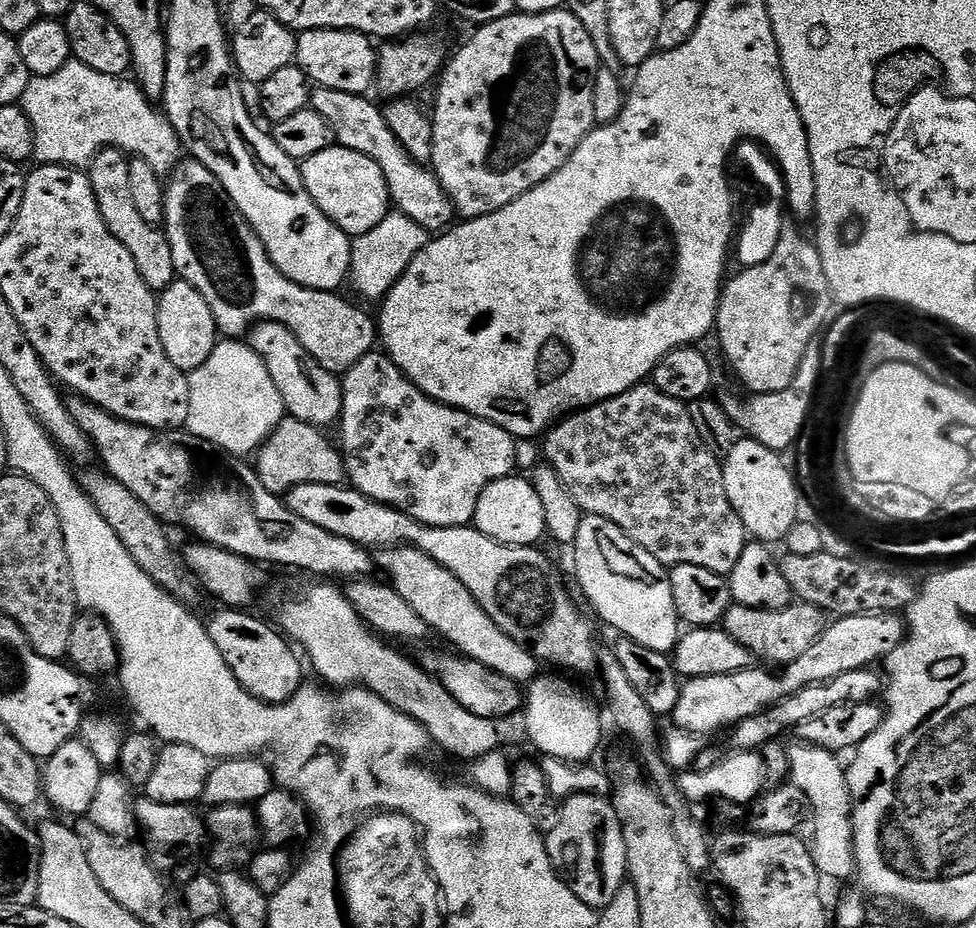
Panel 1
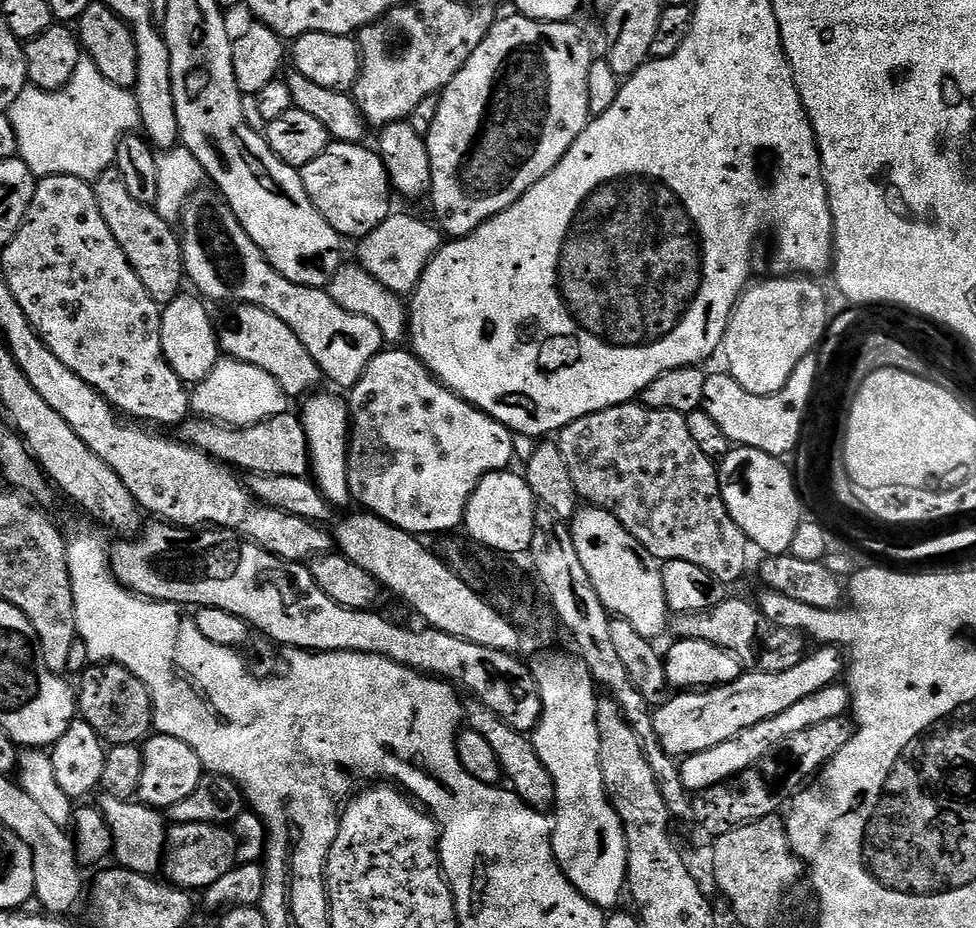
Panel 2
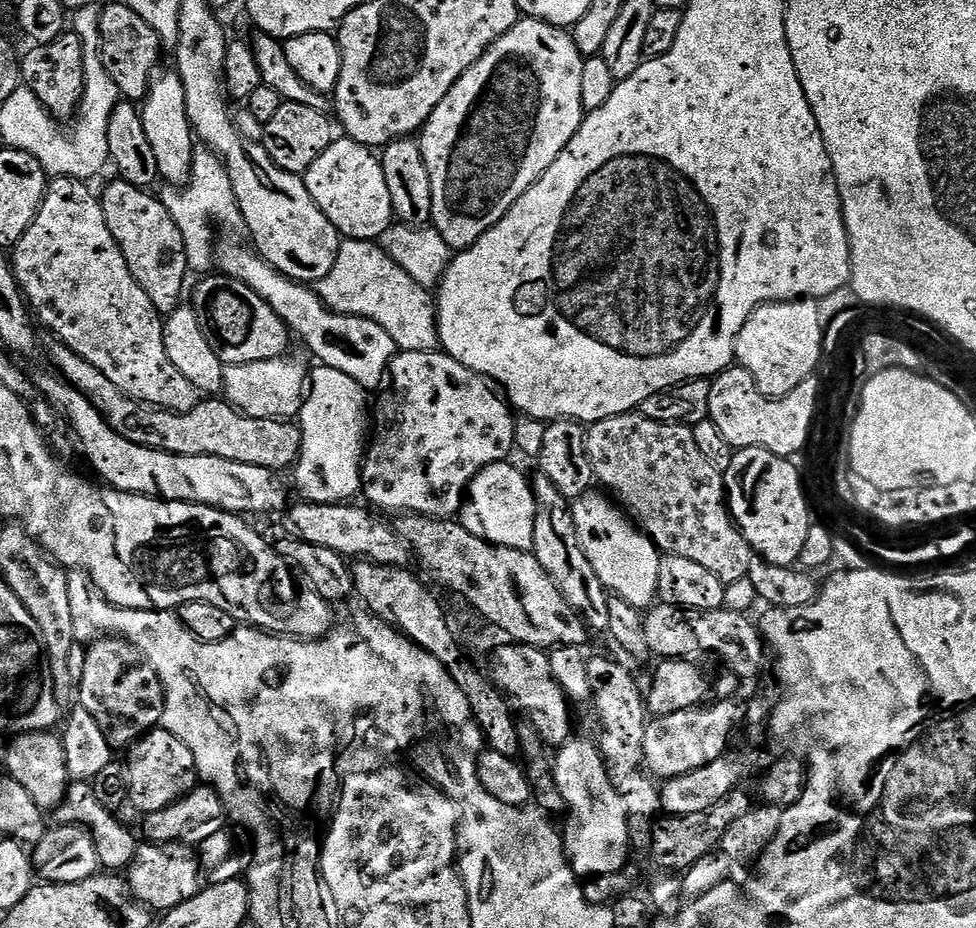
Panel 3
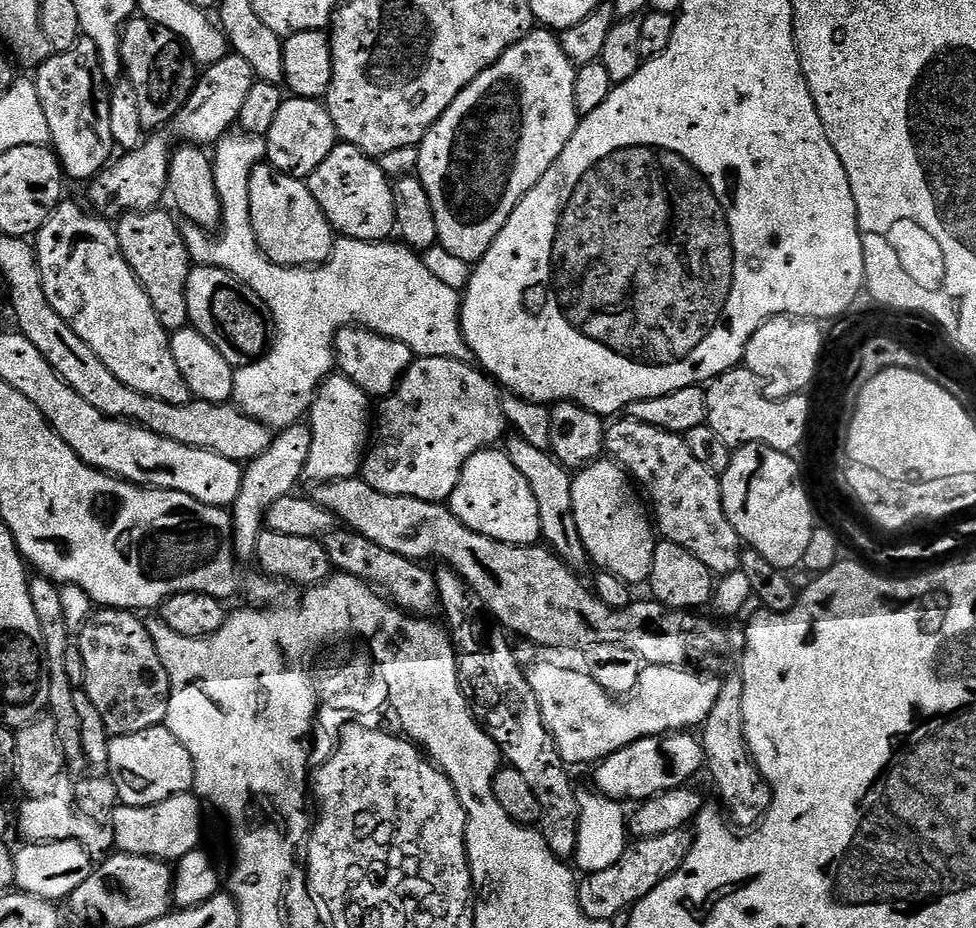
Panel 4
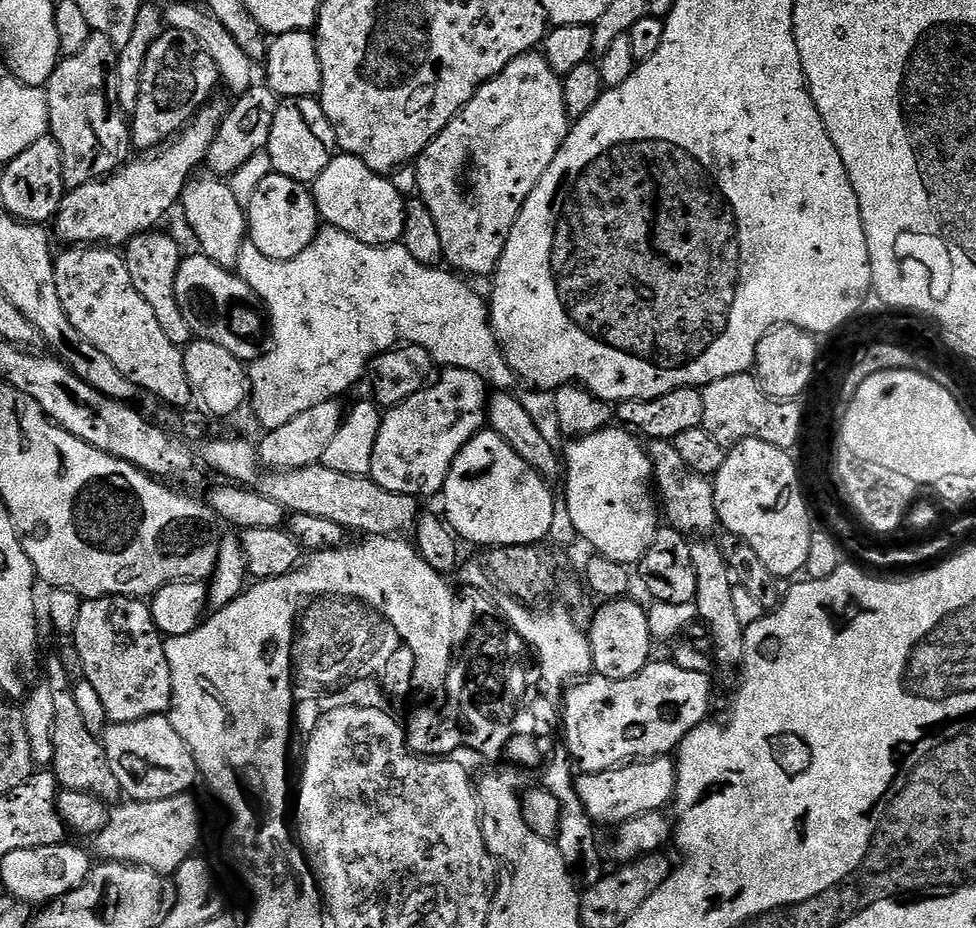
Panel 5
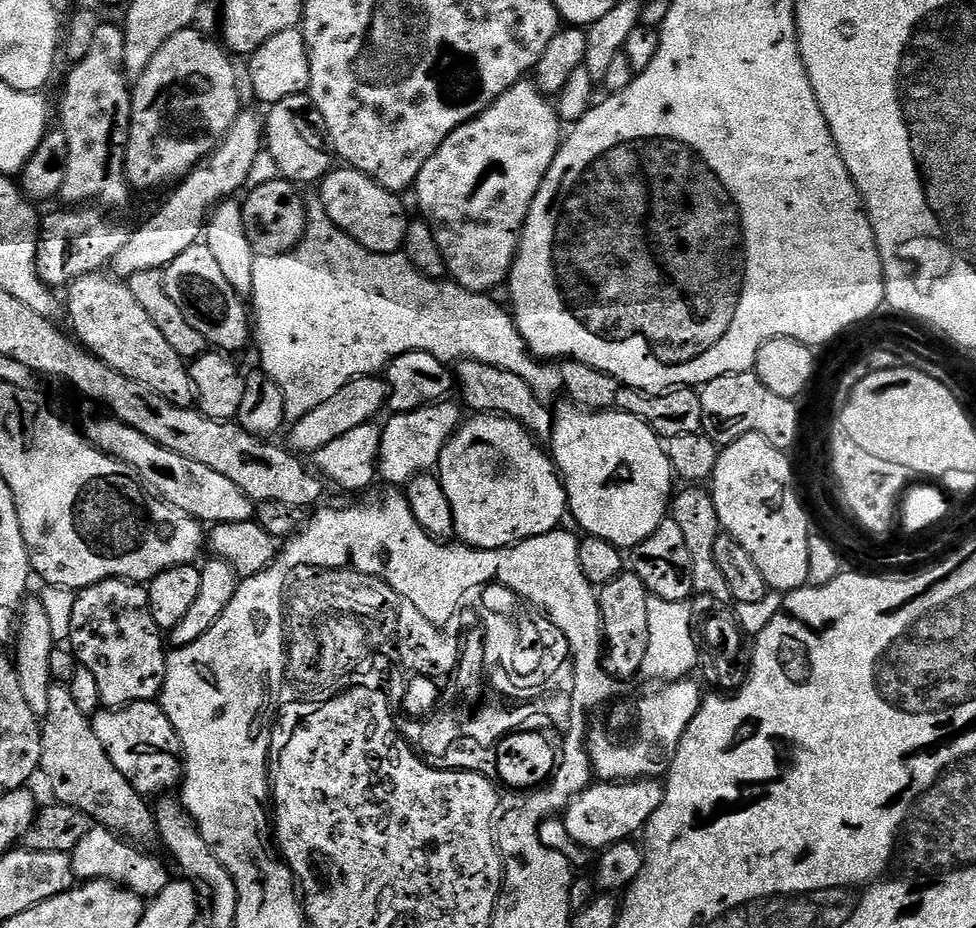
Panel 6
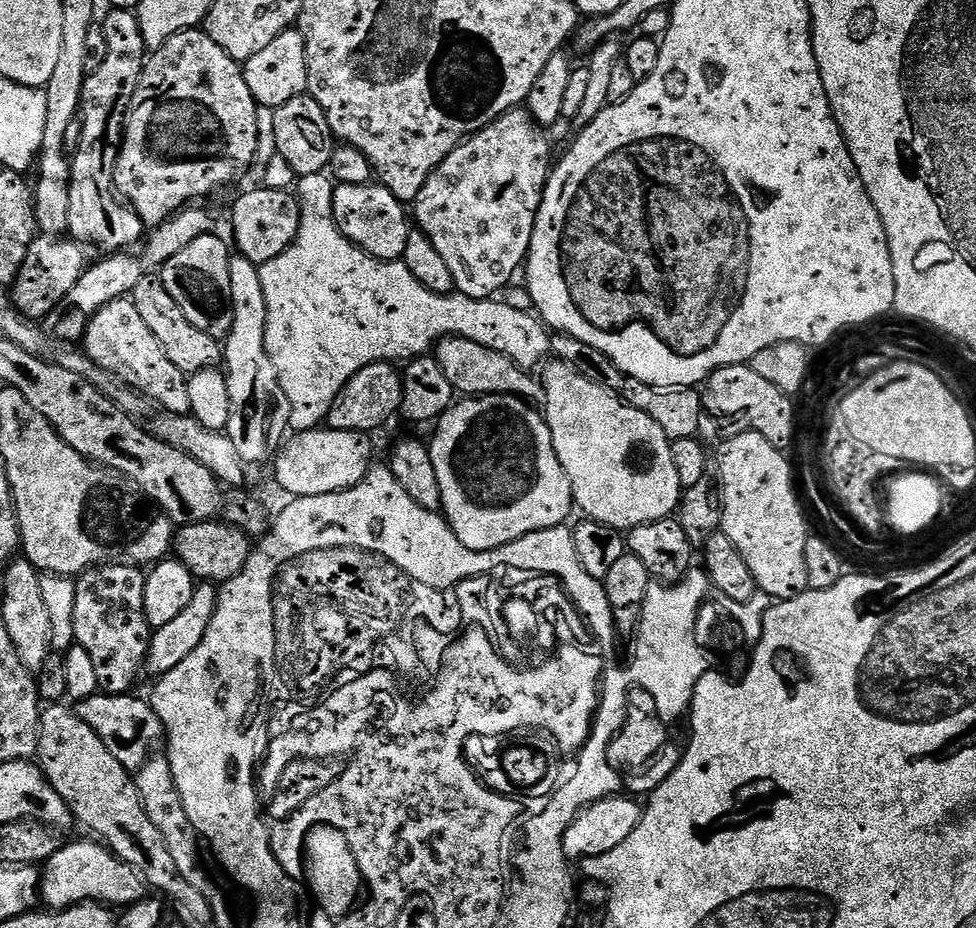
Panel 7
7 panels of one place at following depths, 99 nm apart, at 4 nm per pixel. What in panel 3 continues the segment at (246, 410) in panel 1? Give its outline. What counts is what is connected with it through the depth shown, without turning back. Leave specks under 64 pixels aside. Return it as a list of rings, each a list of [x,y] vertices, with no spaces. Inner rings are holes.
[[[281,358],[253,364],[238,364],[224,373],[224,391],[229,404],[246,416],[291,421],[299,417],[306,395],[306,368],[296,360]]]

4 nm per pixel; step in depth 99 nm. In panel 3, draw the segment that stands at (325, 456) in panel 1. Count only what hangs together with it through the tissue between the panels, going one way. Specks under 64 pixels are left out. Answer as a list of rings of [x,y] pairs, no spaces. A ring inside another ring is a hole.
[[[52,338],[49,339],[48,356],[52,359],[52,364],[62,380],[76,388],[94,407],[98,409],[101,416],[108,425],[122,438],[134,442],[138,446],[146,446],[150,450],[162,450],[175,456],[213,456],[214,458],[226,458],[230,462],[242,462],[246,466],[266,466],[273,470],[291,469],[300,457],[300,429],[295,423],[286,420],[271,420],[270,418],[254,418],[246,416],[243,412],[233,408],[224,398],[204,398],[201,399],[194,410],[185,412],[171,412],[165,408],[154,408],[150,404],[141,404],[138,400],[131,400],[102,370],[90,366],[86,358],[74,354],[70,346],[66,346],[62,341]]]

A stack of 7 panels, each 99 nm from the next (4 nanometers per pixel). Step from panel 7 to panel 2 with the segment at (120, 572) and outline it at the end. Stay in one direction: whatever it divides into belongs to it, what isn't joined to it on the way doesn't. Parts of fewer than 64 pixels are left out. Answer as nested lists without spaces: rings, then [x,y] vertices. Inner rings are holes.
[[[92,664],[79,677],[78,712],[109,745],[139,745],[153,731],[150,690],[121,664]]]

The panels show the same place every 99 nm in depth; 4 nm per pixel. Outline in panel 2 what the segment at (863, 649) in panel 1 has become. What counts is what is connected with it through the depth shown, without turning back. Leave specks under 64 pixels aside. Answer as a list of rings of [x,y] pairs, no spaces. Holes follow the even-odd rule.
[[[820,646],[815,650],[817,652],[809,651],[805,654],[798,666],[790,666],[790,670],[778,670],[778,674],[744,672],[729,684],[718,684],[703,690],[684,690],[672,694],[676,695],[672,697],[669,695],[659,705],[661,708],[657,707],[652,714],[654,734],[658,734],[662,750],[666,750],[666,754],[673,758],[710,750],[710,746],[718,746],[734,738],[734,734],[742,734],[742,730],[750,730],[750,726],[758,726],[758,722],[766,722],[766,718],[782,714],[782,710],[802,702],[802,698],[818,694],[818,690],[837,683],[846,668],[841,649]]]

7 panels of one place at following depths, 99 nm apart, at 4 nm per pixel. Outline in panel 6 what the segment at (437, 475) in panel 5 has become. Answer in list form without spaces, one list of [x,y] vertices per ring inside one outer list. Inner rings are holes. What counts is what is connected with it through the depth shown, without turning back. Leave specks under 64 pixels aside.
[[[448,403],[428,404],[418,410],[389,415],[388,425],[385,423],[380,433],[378,476],[381,481],[385,480],[388,486],[406,486],[415,476],[431,473],[439,465],[448,439],[462,423],[461,405]]]

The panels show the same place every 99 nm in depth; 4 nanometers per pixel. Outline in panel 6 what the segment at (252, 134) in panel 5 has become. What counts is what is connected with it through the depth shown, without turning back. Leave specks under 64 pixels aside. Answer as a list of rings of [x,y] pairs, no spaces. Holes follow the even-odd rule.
[[[245,107],[224,141],[172,190],[172,197],[141,228],[133,227],[129,231],[126,246],[118,250],[111,262],[111,271],[117,277],[127,278],[142,270],[163,270],[174,262],[174,258],[178,258],[178,254],[201,243],[212,210],[225,200],[233,199],[237,195],[235,192],[243,193],[249,187],[248,179],[260,160],[260,152],[262,156],[265,148],[265,113]]]

